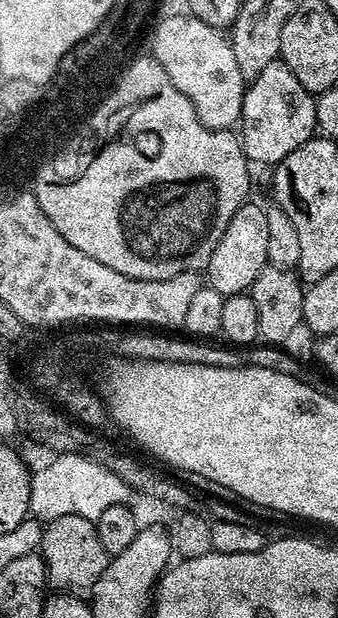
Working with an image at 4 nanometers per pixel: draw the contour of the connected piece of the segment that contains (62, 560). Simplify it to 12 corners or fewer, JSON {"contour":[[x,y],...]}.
{"contour":[[47,522],[44,575],[64,595],[91,594],[110,556],[96,522]]}

